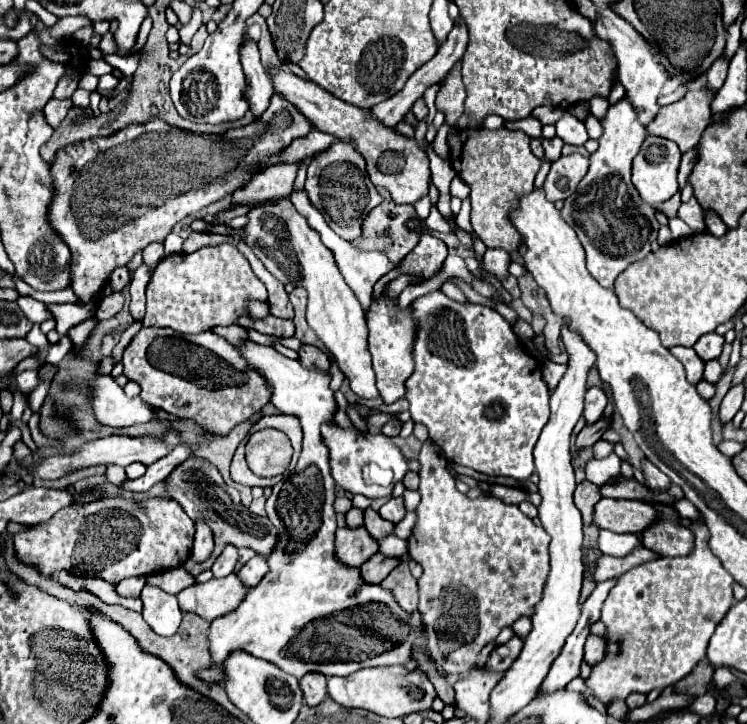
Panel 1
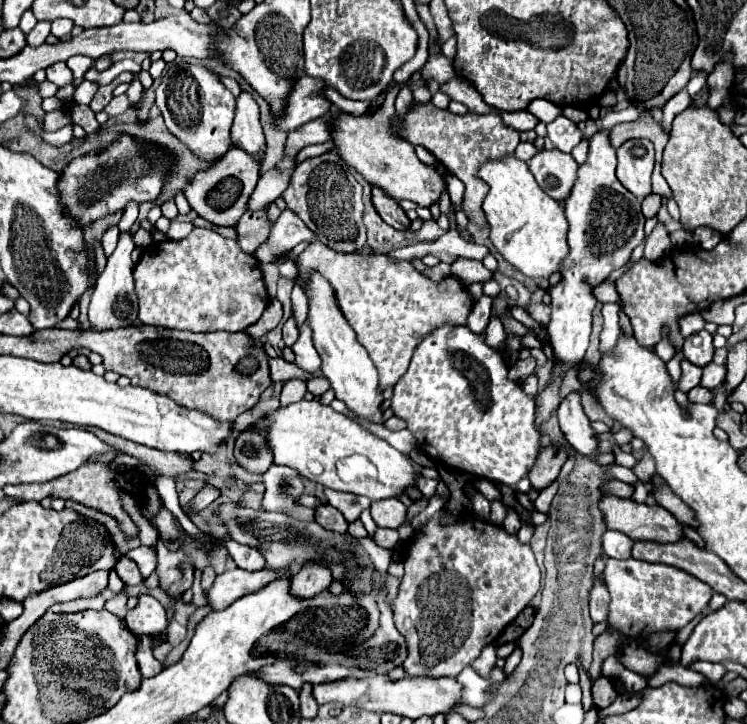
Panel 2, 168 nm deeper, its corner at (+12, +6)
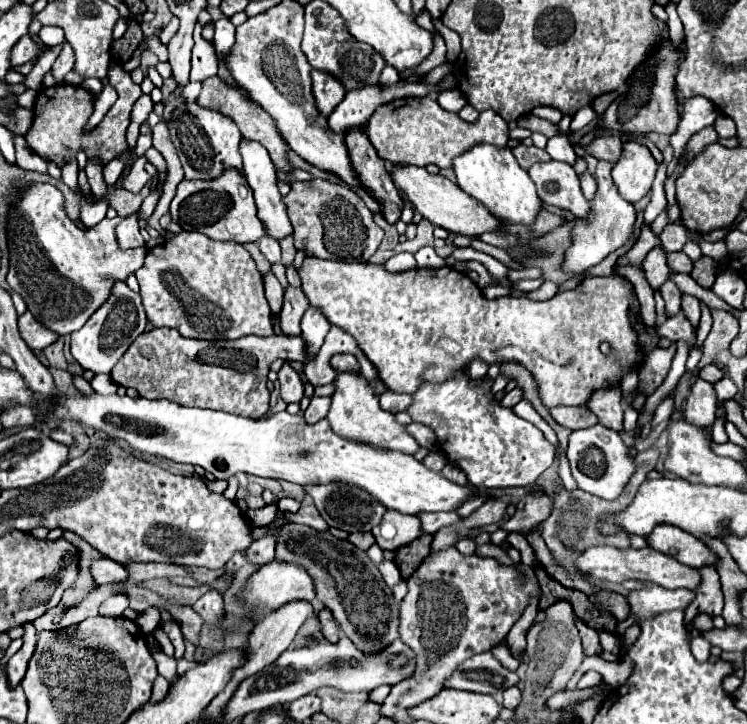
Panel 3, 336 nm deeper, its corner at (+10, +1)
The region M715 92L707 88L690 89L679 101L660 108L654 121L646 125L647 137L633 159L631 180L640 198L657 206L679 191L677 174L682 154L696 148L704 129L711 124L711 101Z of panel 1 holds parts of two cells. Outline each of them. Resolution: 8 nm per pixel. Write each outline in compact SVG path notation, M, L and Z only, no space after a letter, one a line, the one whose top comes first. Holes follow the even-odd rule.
M707 88L690 89L679 101L660 108L654 121L646 125L647 135L668 139L680 148L682 154L696 148L704 129L711 124L711 101L715 99L715 92Z
M647 135L642 142L638 155L634 157L631 167L632 184L636 187L643 201L656 207L679 191L677 174L681 157L682 153L676 143L662 137Z

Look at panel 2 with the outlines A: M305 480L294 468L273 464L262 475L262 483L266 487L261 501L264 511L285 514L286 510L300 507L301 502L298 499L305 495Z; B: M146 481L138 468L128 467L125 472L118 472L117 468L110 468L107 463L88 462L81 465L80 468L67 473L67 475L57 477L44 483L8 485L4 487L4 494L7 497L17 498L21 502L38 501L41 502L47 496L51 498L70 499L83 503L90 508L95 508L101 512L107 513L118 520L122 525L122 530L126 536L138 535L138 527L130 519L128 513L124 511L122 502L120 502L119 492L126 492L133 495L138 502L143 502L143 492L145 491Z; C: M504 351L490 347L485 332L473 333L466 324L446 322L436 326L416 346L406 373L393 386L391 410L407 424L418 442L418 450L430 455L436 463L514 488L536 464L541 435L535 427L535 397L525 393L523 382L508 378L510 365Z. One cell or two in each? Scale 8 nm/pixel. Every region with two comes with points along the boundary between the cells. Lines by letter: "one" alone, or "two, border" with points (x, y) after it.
A: one
B: one
C: one

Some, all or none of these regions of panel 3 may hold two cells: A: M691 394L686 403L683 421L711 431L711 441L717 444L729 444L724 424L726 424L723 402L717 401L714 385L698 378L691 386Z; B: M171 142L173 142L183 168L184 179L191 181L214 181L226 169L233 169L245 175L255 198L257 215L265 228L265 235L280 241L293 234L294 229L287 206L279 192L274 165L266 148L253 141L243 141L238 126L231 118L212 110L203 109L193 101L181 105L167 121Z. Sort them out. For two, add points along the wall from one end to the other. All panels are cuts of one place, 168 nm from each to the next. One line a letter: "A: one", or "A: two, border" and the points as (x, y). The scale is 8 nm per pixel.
A: two, border (717, 401), (710, 426), (711, 430)
B: two, border (242, 140), (238, 149), (242, 158), (244, 174)

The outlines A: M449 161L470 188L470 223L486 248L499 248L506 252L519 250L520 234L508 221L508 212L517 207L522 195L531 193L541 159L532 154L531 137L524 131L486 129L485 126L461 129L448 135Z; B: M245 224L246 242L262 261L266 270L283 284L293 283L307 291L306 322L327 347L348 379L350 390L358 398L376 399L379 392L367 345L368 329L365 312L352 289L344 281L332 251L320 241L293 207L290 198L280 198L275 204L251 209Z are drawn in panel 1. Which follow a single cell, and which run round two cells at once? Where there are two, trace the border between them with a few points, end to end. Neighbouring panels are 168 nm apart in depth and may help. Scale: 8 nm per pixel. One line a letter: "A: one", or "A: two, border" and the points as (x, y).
A: one
B: one

